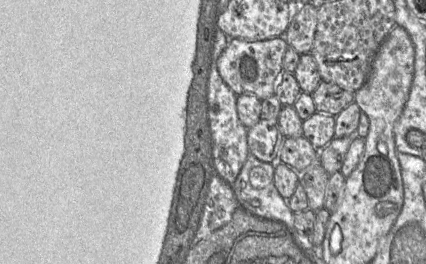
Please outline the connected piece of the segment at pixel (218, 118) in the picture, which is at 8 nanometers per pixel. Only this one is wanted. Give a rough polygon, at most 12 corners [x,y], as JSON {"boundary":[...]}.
{"boundary":[[217,30],[208,94],[216,173],[231,186],[250,152],[238,95],[219,58],[232,39]]}

